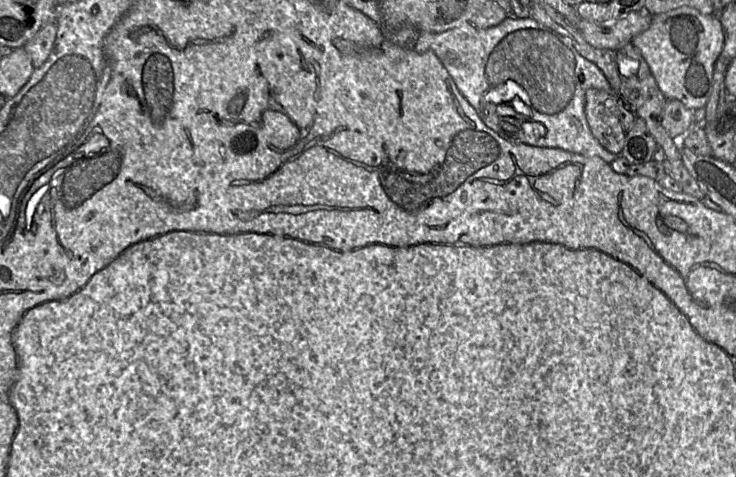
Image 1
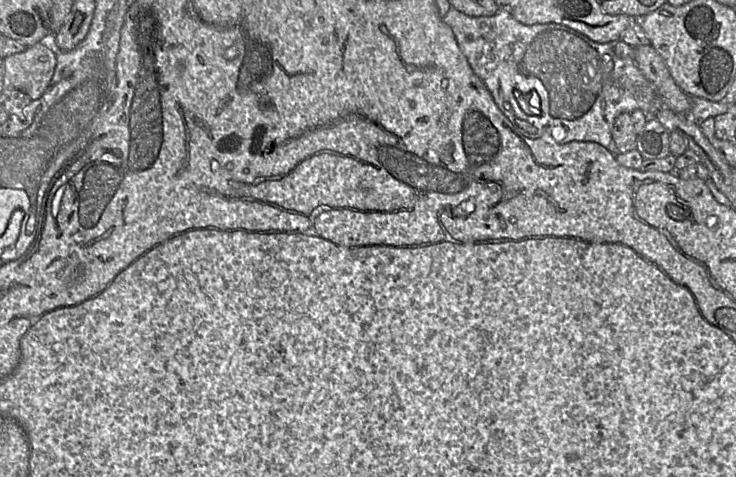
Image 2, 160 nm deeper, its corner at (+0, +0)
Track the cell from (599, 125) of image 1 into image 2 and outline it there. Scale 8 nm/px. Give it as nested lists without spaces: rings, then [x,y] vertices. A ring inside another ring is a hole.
[[[641,110],[620,114],[613,124],[612,139],[619,153],[636,150],[637,136],[643,130],[647,116]]]

